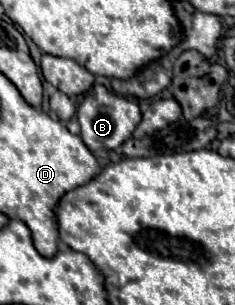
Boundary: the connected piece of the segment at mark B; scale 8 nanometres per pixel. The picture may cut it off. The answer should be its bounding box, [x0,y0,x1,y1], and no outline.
[78,85,140,149]

